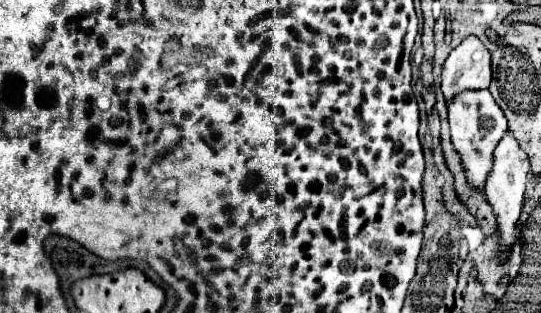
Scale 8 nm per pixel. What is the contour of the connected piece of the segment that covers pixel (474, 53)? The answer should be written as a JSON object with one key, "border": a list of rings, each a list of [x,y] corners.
{"border":[[[469,35],[459,47],[451,51],[443,65],[441,91],[451,103],[459,93],[471,89],[487,89],[491,81],[491,55],[485,45]]]}

